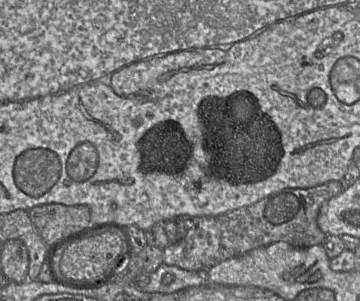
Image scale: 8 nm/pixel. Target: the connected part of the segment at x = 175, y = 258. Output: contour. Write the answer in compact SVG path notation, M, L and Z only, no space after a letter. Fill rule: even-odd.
M180 216L176 219L186 227L186 235L163 249L163 262L203 273L219 263L220 228L217 217Z

